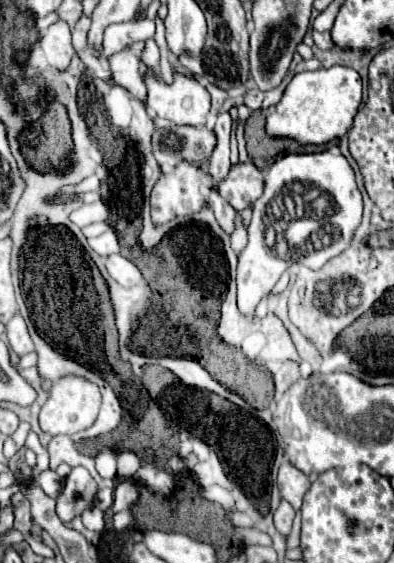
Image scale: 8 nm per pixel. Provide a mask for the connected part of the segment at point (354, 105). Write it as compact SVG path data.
M344 66L320 68L296 74L286 86L282 100L266 112L266 134L272 138L290 138L298 144L326 144L342 138L362 102L362 82L356 70Z

